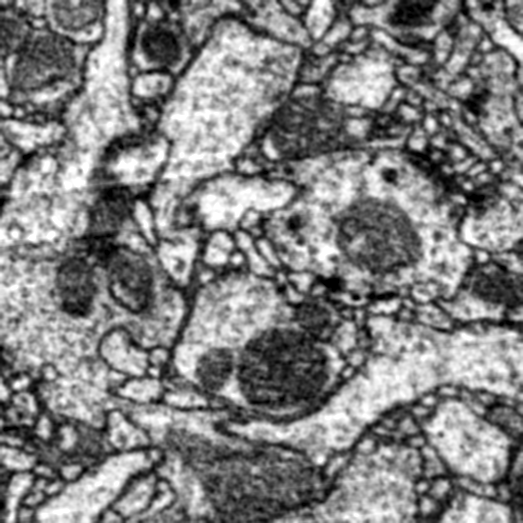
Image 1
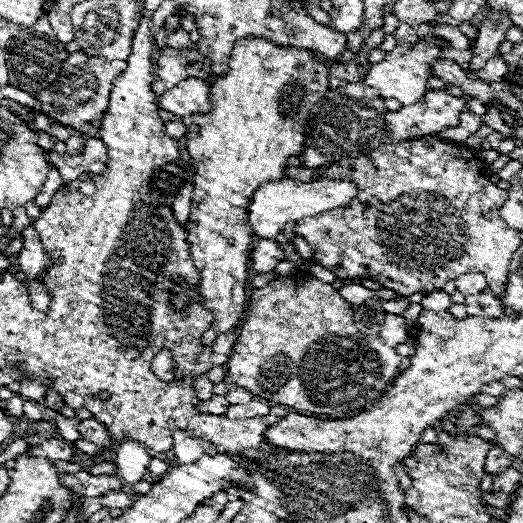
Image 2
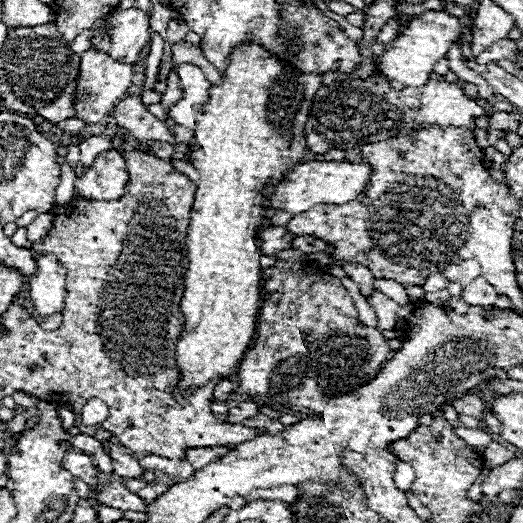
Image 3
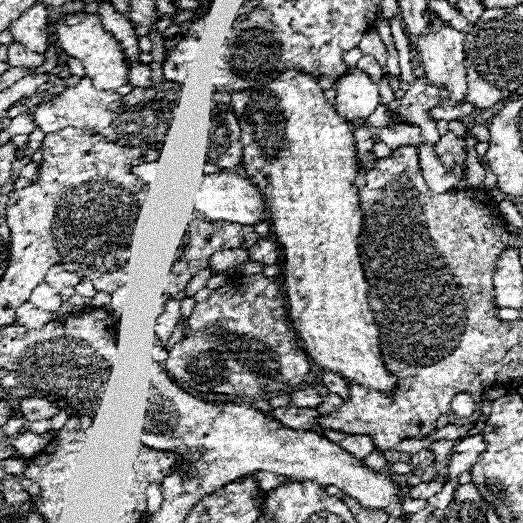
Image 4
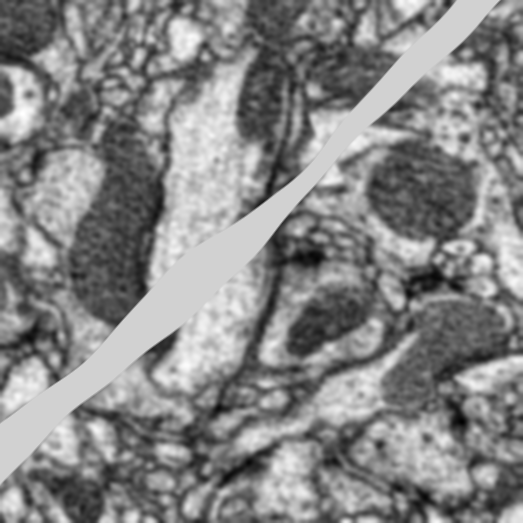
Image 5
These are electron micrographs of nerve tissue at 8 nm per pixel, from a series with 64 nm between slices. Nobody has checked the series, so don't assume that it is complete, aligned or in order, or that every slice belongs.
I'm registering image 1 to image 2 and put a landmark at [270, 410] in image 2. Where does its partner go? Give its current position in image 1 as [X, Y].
[211, 401]

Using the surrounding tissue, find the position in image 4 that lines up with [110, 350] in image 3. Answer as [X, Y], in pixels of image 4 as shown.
[451, 338]

